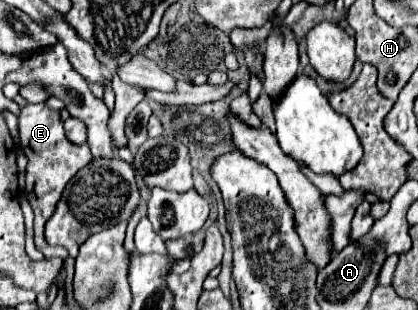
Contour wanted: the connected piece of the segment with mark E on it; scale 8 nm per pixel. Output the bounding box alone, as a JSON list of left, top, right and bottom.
[20,102,92,260]

